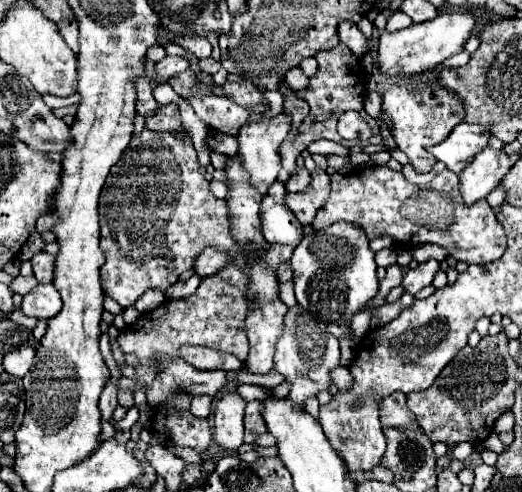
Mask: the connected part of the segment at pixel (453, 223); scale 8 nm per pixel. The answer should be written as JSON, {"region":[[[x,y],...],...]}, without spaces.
{"region":[[[366,166],[354,170],[350,176],[334,172],[332,194],[318,210],[312,228],[324,230],[330,224],[344,220],[362,228],[368,240],[388,236],[402,248],[416,248],[422,244],[438,244],[448,250],[454,260],[466,264],[486,264],[498,260],[506,250],[506,234],[490,204],[482,198],[466,206],[460,192],[460,180],[452,170],[442,170],[426,186],[416,186],[388,166]]]}

